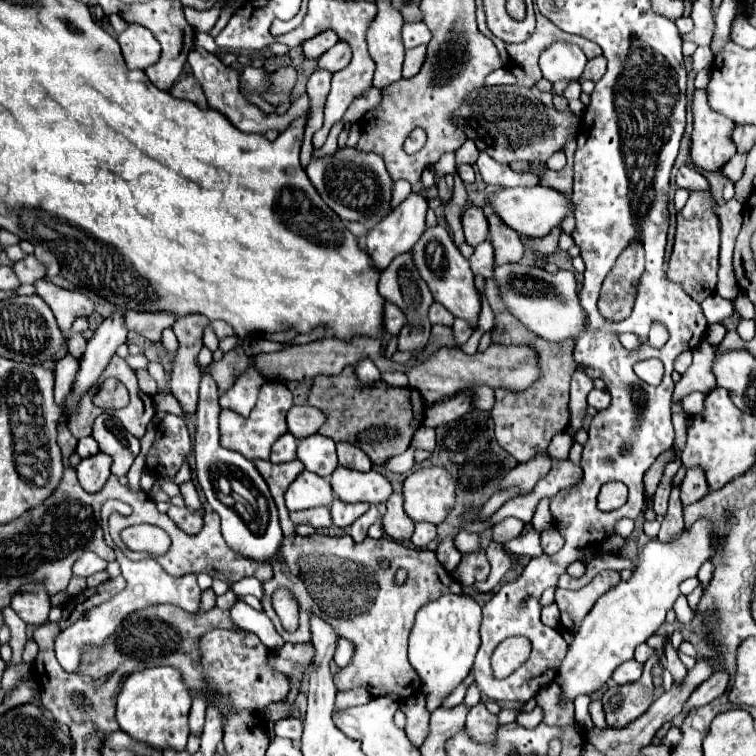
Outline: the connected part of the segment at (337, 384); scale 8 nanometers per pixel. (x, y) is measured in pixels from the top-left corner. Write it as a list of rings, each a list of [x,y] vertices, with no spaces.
[[[352,366],[344,368],[338,376],[316,376],[312,380],[312,390],[308,404],[326,414],[326,422],[318,430],[336,442],[350,442],[362,448],[370,460],[384,466],[392,456],[402,454],[422,424],[424,400],[418,392],[418,400],[412,400],[414,390],[392,388],[386,384],[362,384]]]

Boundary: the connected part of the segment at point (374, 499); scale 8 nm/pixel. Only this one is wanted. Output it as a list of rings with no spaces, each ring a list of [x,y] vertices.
[[[338,466],[328,480],[332,484],[332,490],[342,502],[378,504],[378,502],[386,502],[388,496],[392,494],[392,484],[388,482],[386,476],[382,476],[376,470],[358,472]]]

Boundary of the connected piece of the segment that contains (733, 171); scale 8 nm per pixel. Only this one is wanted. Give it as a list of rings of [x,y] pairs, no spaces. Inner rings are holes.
[[[736,154],[736,156],[732,156],[732,158],[722,166],[720,172],[722,172],[726,178],[736,180],[736,178],[740,178],[742,172],[744,172],[744,162],[746,162],[746,154]]]

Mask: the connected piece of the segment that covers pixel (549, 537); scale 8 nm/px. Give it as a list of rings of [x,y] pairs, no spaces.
[[[550,528],[550,530],[542,532],[540,546],[542,546],[544,554],[556,554],[564,546],[564,538],[560,536],[560,532],[556,528]]]

